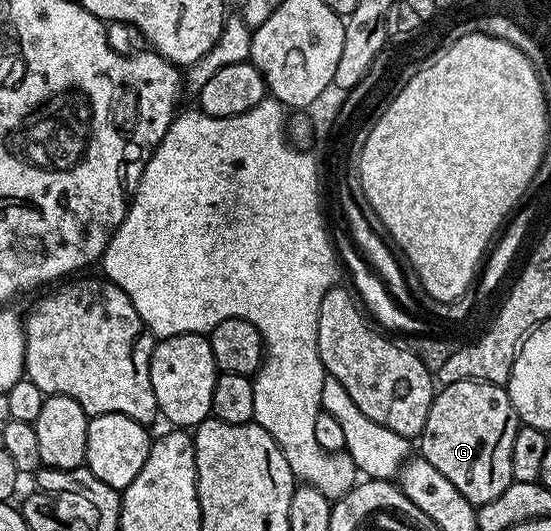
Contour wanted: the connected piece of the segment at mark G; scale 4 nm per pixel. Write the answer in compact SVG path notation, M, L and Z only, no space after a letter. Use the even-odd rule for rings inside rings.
M491 380L458 381L442 386L432 399L425 427L417 438L418 452L425 459L429 459L429 463L433 463L433 467L437 467L437 471L441 471L441 475L445 475L445 479L449 479L449 483L453 483L453 487L461 491L461 495L465 495L470 505L478 507L497 499L497 495L501 495L501 491L505 491L505 487L511 485L513 439L520 424L519 416L516 415L504 386L494 385Z

